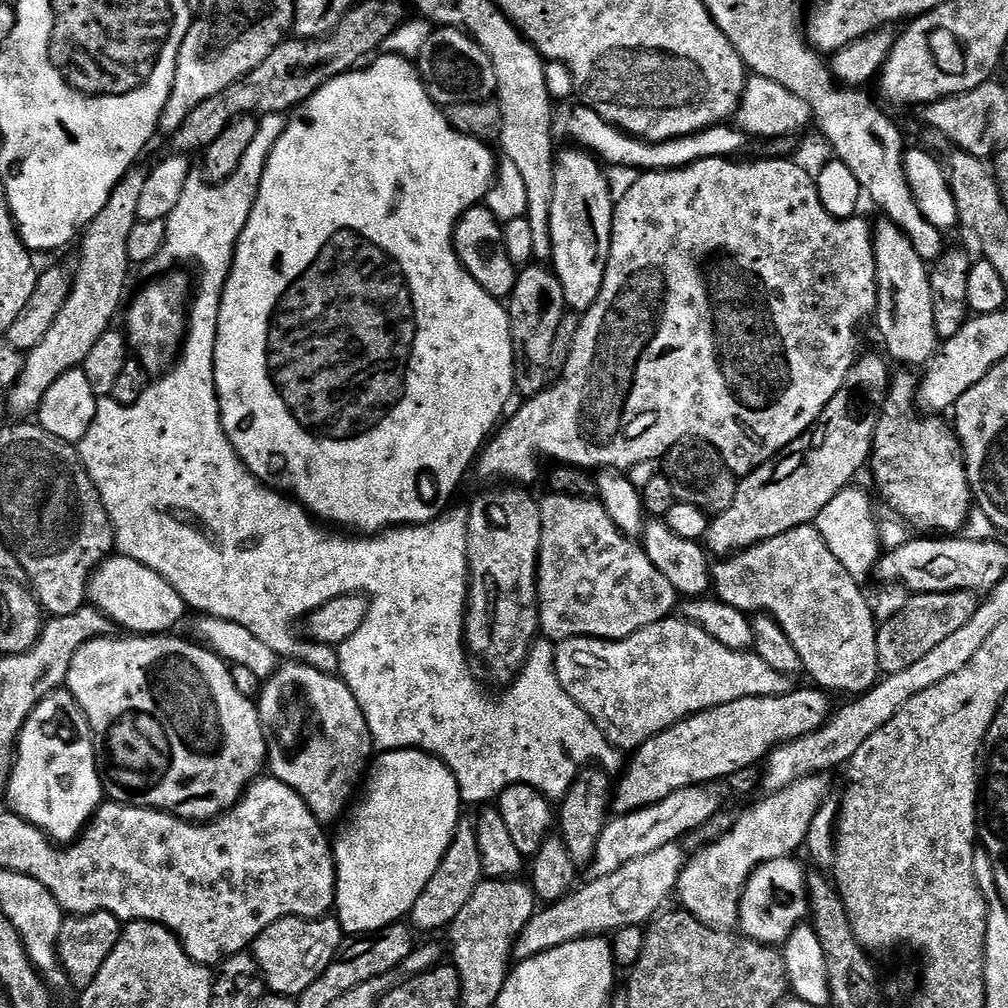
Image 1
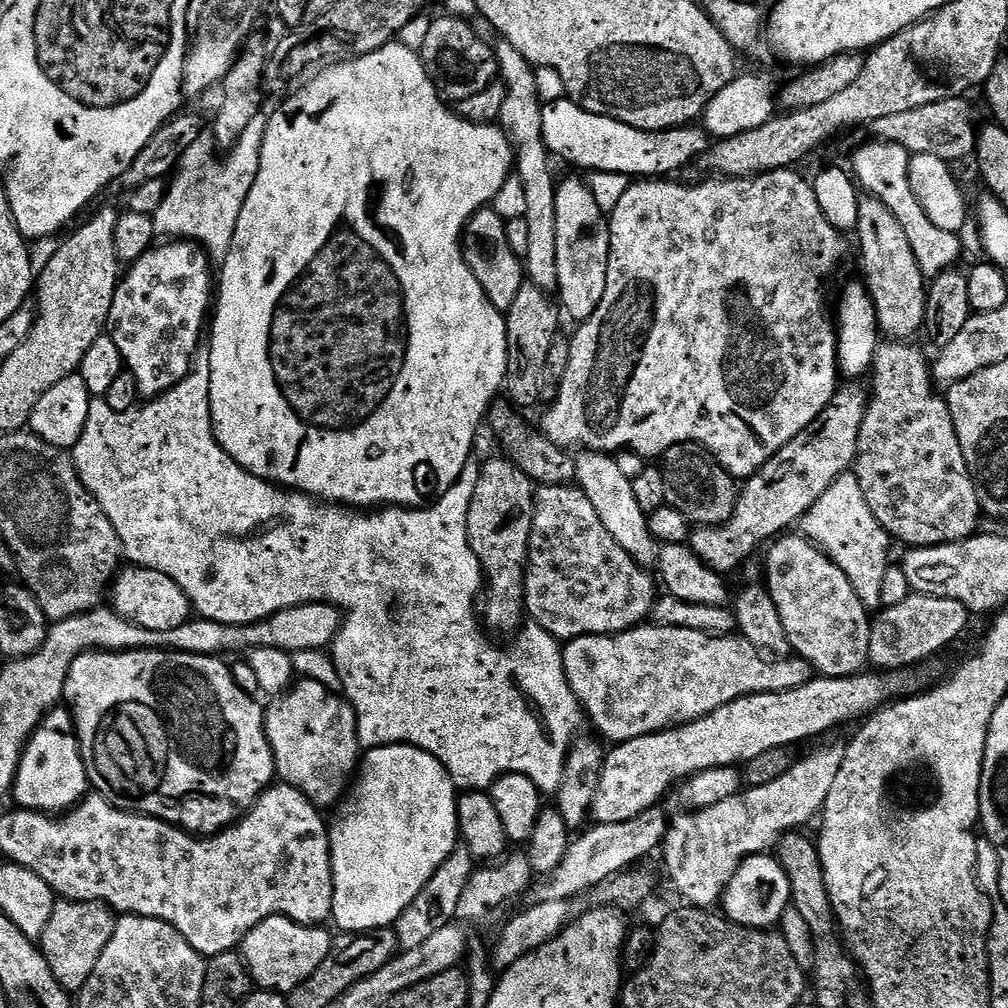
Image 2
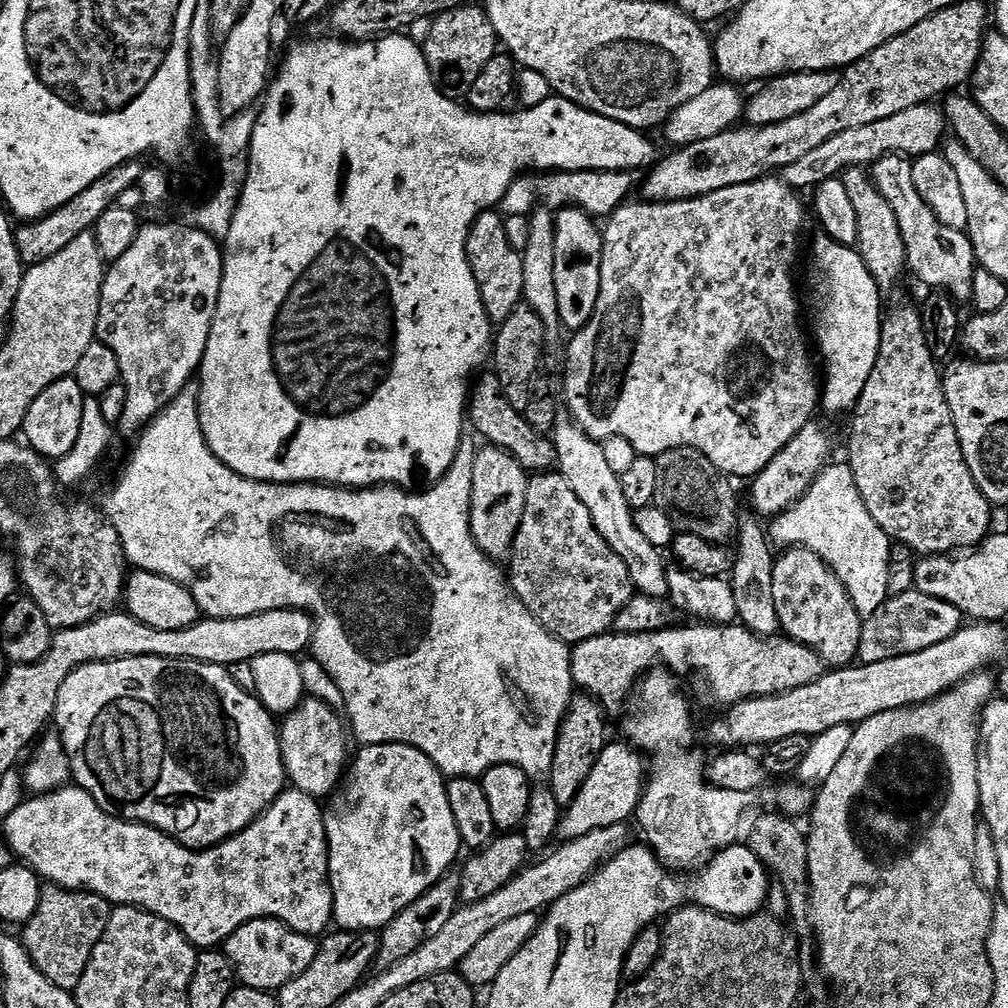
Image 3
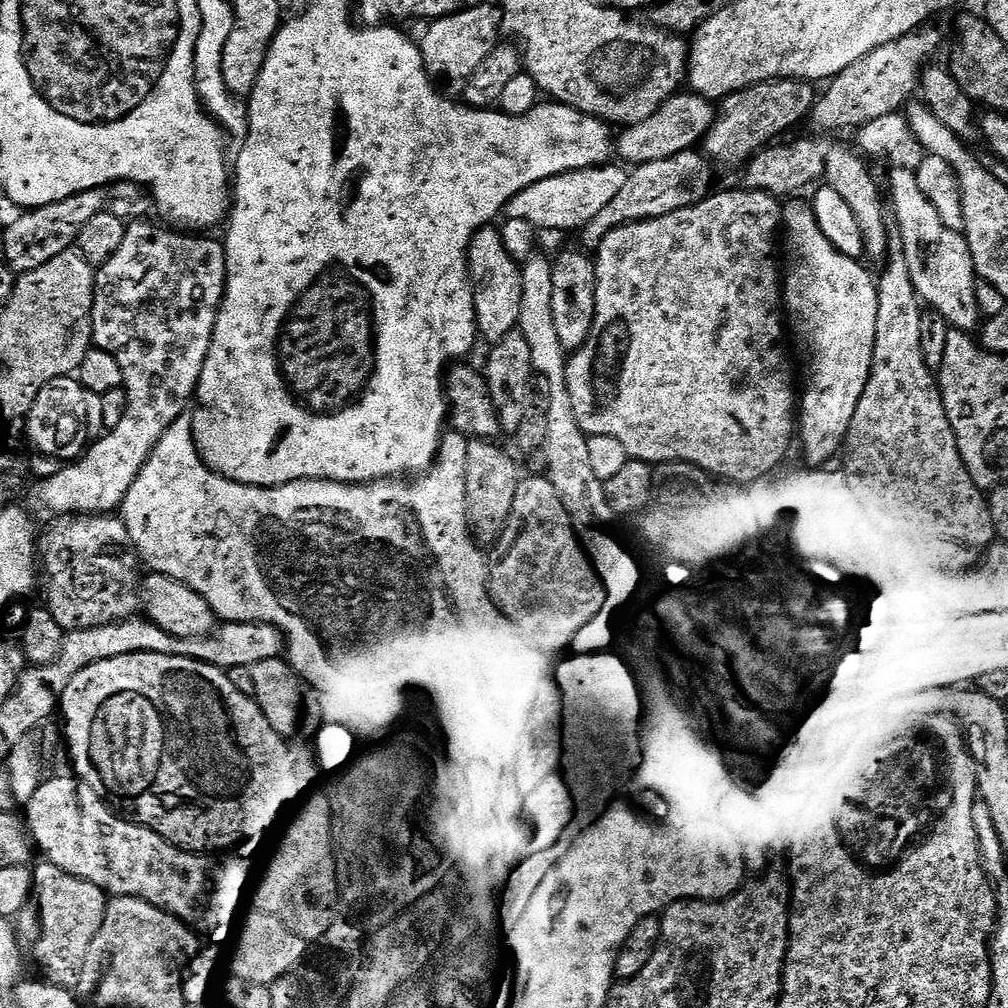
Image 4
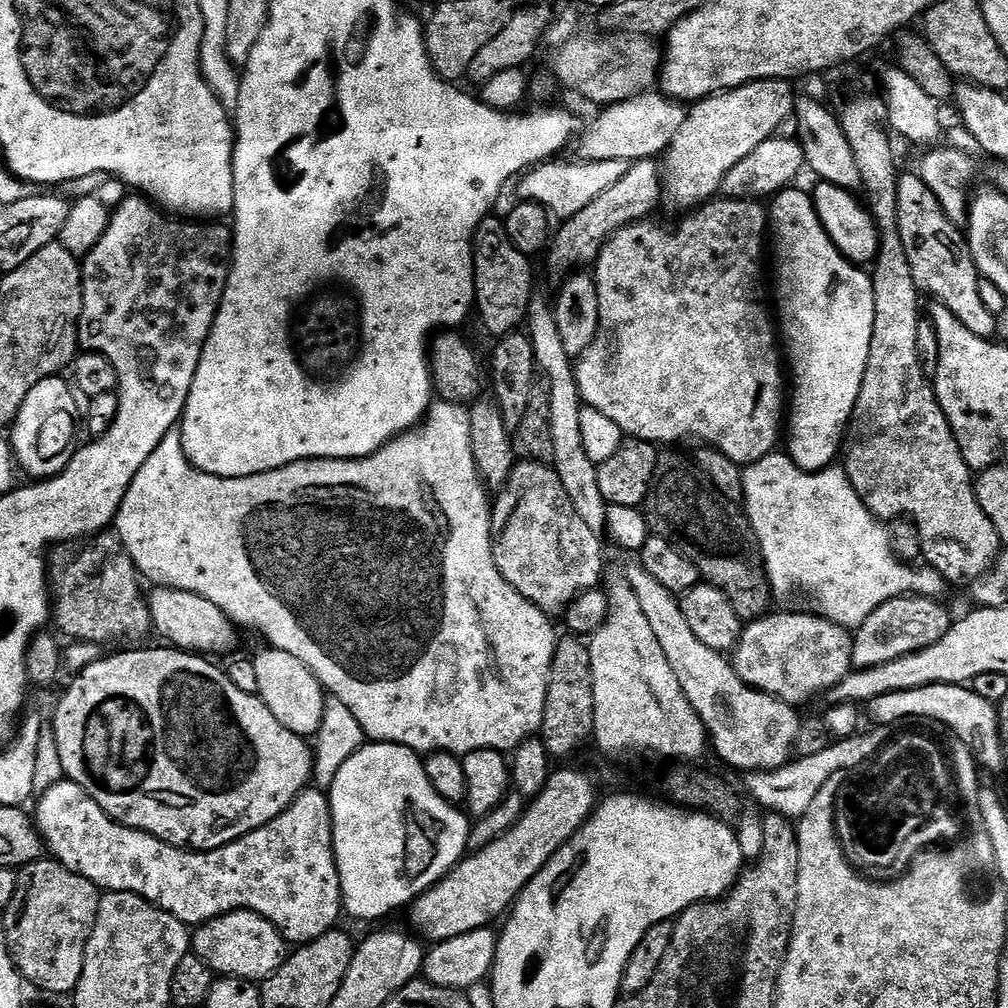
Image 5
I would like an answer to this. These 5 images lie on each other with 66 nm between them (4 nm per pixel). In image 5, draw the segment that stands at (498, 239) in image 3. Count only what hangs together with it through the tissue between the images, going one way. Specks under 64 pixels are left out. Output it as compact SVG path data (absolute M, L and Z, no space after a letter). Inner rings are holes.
M489 218L480 223L480 231L474 241L476 258L476 303L475 311L492 338L517 331L525 323L528 304L532 301L532 263L524 253L519 252L508 236L508 225L503 219Z

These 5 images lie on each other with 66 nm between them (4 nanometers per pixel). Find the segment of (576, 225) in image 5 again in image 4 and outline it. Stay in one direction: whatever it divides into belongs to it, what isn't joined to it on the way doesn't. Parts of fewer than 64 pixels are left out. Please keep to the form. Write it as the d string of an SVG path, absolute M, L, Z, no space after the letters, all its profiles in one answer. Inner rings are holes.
M689 150L670 158L658 158L645 164L635 165L632 173L623 177L617 187L614 198L591 213L588 225L584 228L584 240L591 246L599 246L604 235L619 224L628 224L631 220L649 220L652 216L661 216L679 208L688 208L699 200L704 200L713 191L712 164L703 151Z

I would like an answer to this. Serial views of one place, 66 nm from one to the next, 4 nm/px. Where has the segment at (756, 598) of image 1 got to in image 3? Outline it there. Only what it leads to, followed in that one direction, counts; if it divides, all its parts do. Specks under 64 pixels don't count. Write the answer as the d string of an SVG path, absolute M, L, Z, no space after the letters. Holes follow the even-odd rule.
M789 547L775 557L773 566L774 601L783 635L816 651L825 665L847 668L860 654L862 618L842 582L828 563L809 548Z

